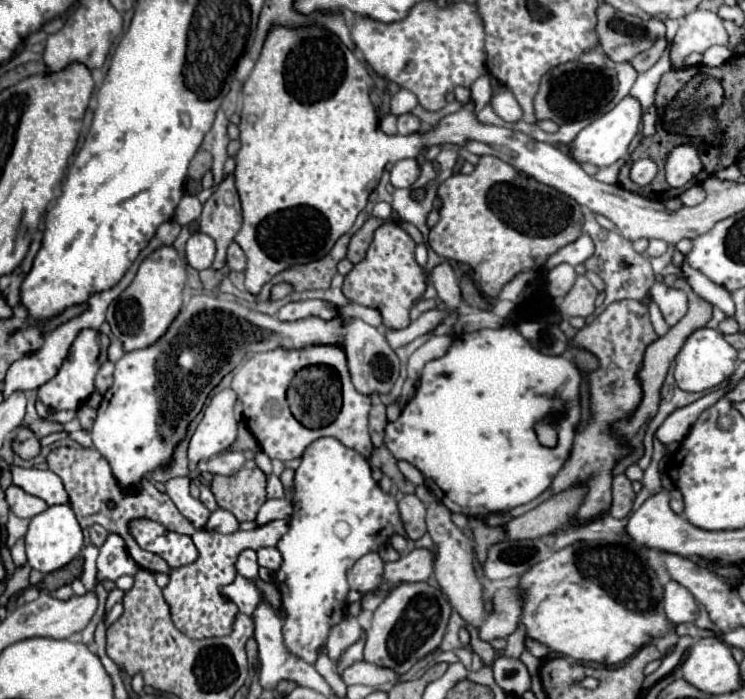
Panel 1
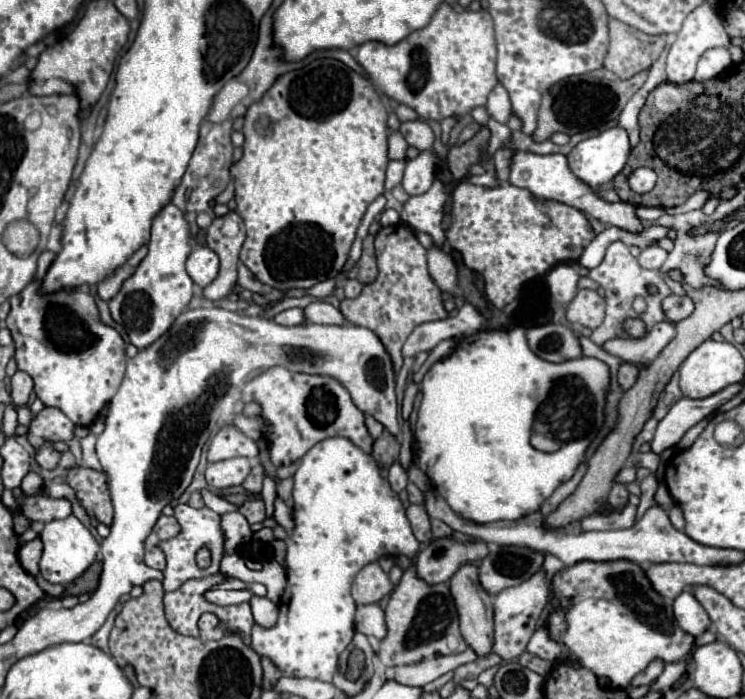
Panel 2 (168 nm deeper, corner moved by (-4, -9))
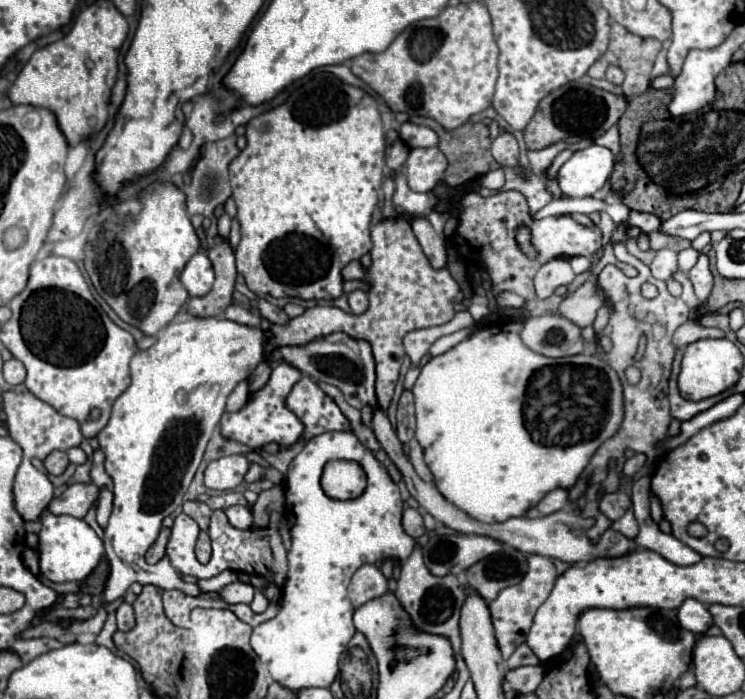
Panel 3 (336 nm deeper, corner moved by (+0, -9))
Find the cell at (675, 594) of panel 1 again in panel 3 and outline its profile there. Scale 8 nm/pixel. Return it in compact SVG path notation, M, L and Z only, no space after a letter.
M688 598L680 608L678 608L678 622L682 628L694 632L694 634L704 634L714 622L712 622L712 614L710 610L694 600L694 598Z

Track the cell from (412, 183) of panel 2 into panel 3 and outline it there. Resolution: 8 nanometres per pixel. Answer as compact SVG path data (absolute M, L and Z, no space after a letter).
M412 148L406 160L406 178L412 190L432 192L444 180L448 162L438 148Z

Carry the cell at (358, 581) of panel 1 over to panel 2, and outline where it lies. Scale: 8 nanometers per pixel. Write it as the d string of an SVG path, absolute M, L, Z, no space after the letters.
M378 562L366 564L358 572L358 576L352 584L352 596L354 596L356 604L380 602L390 590L392 590L392 582L390 582L388 574L380 568Z

